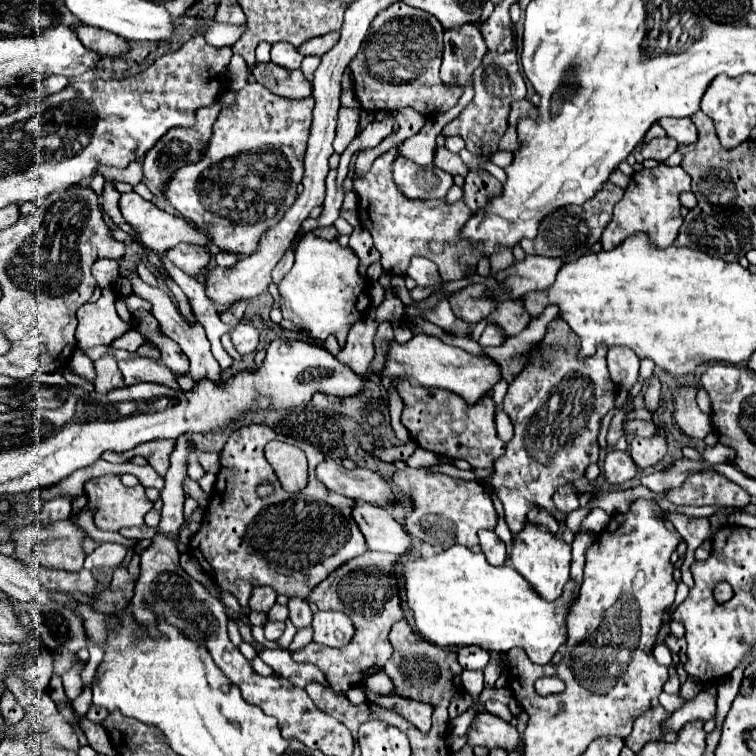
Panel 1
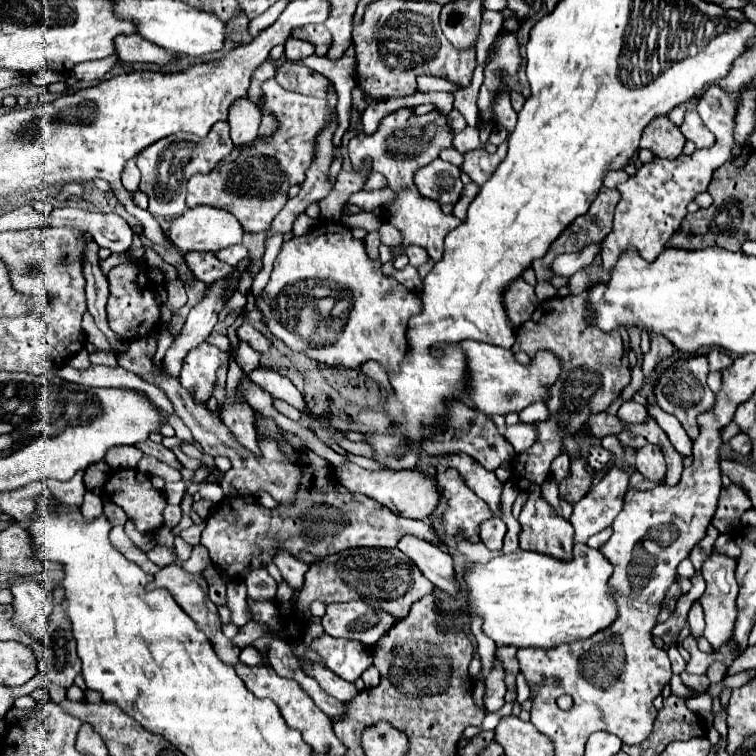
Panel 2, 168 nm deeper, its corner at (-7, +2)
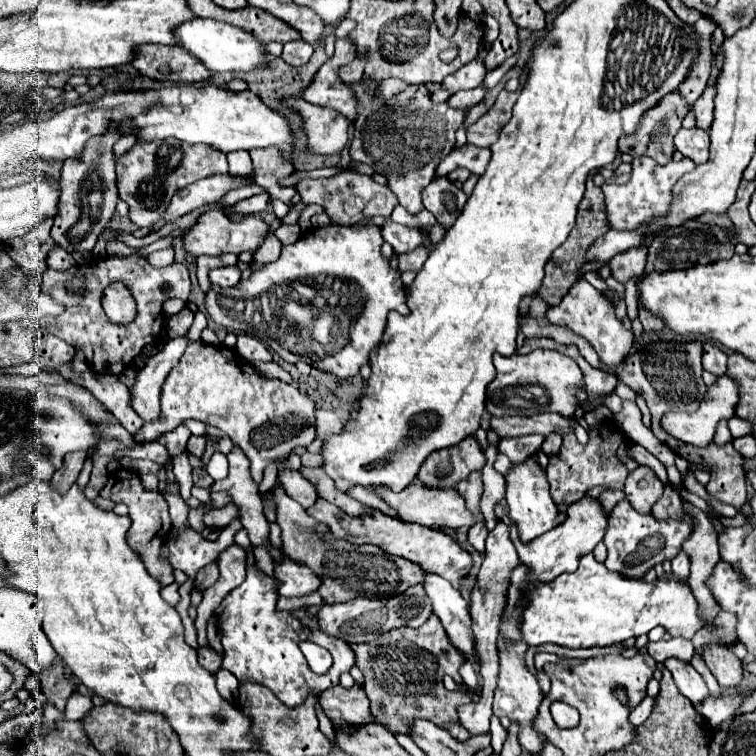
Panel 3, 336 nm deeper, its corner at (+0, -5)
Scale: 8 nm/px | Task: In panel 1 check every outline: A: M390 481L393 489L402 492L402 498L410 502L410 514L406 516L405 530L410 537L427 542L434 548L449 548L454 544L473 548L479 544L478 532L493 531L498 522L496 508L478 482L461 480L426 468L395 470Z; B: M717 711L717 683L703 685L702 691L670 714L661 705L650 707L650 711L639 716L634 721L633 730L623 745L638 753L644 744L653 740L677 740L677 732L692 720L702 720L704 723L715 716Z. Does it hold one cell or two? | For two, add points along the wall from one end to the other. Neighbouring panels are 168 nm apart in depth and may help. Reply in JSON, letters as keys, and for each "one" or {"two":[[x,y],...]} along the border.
{"A":"one","B":{"two":[[670,714],[659,727],[664,733],[676,733]]}}

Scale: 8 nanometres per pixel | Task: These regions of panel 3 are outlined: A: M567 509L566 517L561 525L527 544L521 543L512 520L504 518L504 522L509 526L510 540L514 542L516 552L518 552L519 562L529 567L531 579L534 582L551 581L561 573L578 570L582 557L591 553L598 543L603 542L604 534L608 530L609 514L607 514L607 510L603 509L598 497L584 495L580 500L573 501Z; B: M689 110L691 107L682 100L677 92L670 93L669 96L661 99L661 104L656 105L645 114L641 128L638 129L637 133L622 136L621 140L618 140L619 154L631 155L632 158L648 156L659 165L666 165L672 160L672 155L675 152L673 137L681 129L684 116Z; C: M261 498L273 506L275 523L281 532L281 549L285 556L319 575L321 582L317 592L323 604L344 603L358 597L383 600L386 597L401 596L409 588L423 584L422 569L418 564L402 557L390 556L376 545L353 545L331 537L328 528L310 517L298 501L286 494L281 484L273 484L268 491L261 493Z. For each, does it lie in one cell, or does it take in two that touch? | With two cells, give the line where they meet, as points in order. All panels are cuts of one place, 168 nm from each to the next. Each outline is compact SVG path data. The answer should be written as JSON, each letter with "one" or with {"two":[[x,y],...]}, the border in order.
{"A":"one","B":"one","C":"one"}

